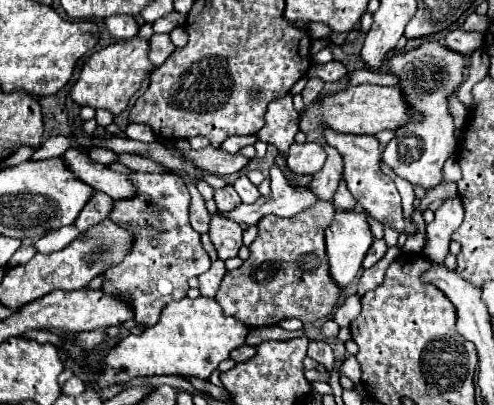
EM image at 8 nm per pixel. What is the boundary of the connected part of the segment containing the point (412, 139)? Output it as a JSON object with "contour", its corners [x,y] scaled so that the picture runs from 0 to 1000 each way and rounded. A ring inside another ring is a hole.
{"contour":[[[856,106],[848,121],[836,121],[820,136],[796,136],[783,156],[796,185],[812,195],[808,215],[820,230],[820,244],[836,269],[856,284],[848,304],[824,304],[800,323],[800,343],[791,343],[775,373],[775,402],[783,402],[804,437],[828,447],[832,457],[848,457],[856,467],[877,467],[893,452],[893,412],[921,378],[921,314],[917,289],[905,274],[905,244],[917,220],[937,200],[937,160],[941,141],[933,131],[909,126],[897,106]]]}

